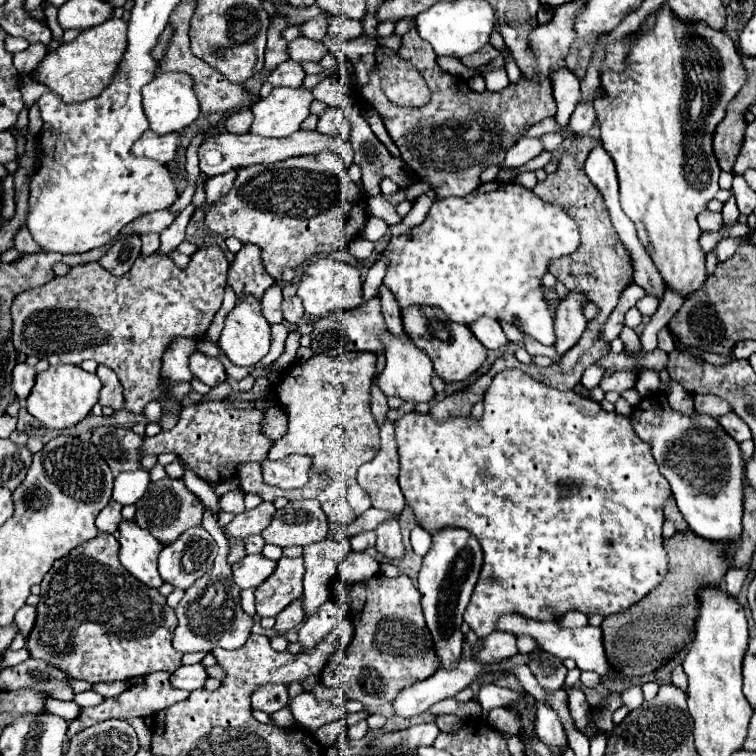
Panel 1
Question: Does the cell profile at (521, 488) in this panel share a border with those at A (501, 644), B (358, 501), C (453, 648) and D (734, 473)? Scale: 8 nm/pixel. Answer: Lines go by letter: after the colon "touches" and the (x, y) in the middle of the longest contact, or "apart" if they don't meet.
A: touches (488, 634)
B: apart
C: touches (482, 559)
D: touches (651, 455)

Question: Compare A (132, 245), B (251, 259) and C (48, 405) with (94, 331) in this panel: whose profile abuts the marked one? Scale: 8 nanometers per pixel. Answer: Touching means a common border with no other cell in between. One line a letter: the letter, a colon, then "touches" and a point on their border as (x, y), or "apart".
A: touches (115, 274)
B: touches (227, 274)
C: touches (65, 363)

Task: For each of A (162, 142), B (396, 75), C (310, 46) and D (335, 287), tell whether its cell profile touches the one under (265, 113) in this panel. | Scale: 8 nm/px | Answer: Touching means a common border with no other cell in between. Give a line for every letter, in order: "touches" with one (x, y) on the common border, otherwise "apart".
A: apart
B: apart
C: apart
D: apart

